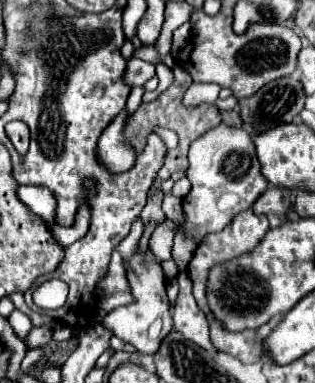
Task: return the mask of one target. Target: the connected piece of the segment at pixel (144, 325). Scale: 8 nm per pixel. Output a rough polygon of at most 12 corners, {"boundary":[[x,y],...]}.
{"boundary":[[161,259],[125,261],[135,301],[101,323],[153,355],[173,329]]}

